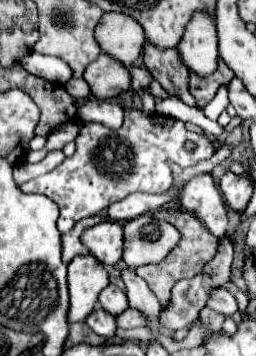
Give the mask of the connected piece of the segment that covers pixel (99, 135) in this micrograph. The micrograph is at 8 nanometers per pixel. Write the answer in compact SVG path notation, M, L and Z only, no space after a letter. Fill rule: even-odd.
M125 108L125 122L119 132L99 122L83 124L75 144L75 154L65 158L53 172L19 184L23 192L43 194L59 206L59 232L69 232L77 220L95 216L109 204L123 200L133 192L161 194L169 190L173 184L169 162L187 168L213 156L211 142L203 134L189 132L185 122L163 114L149 116L139 108ZM187 142L193 142L195 148L187 150Z

